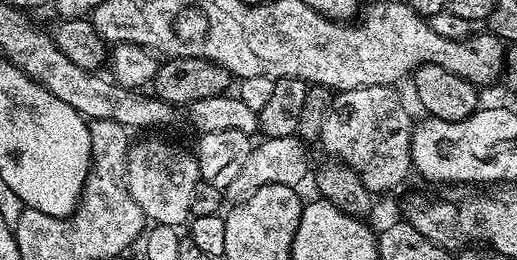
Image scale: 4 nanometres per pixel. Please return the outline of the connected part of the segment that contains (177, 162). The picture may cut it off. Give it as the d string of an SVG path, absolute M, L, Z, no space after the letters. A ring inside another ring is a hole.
M141 140L129 152L129 161L123 164L123 183L126 190L139 202L139 210L143 210L146 221L153 224L166 224L175 229L180 229L182 225L190 219L191 210L191 189L195 182L199 182L199 162L192 151L180 148L177 144L172 144L169 140Z

